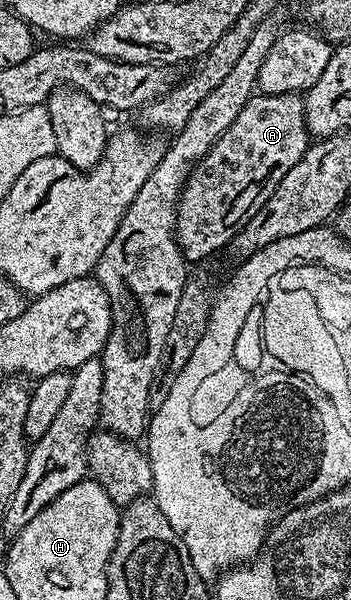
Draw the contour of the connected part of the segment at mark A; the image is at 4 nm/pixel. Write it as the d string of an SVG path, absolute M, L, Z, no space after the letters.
M299 93L251 96L244 110L236 114L236 122L224 130L216 146L212 146L212 150L208 150L208 154L204 154L204 158L191 167L186 177L186 185L182 188L178 202L174 239L182 248L182 255L187 261L206 260L213 252L221 248L223 251L230 239L253 218L256 210L260 210L260 206L272 198L276 186L280 186L280 178L284 178L284 174L288 174L288 170L300 162L311 143L311 134L306 129L306 102Z

